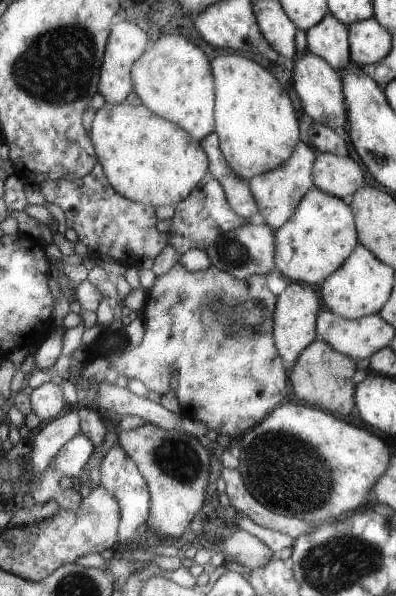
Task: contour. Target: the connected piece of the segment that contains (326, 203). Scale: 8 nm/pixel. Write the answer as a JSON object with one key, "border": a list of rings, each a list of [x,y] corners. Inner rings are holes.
{"border":[[[314,188],[309,190],[297,205],[291,219],[284,224],[276,234],[276,268],[289,280],[297,283],[314,284],[319,286],[335,271],[339,271],[348,258],[359,246],[359,233],[356,229],[355,213],[351,212],[343,199]]]}

